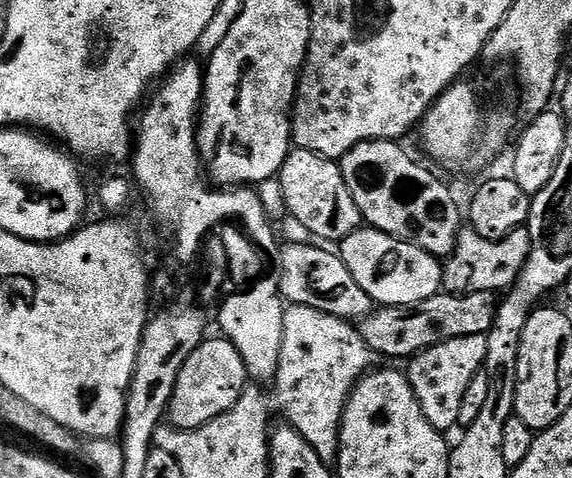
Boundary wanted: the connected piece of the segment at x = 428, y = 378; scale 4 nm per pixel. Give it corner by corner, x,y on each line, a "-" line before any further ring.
474,335
453,337
453,341
441,341
441,345
425,349
406,364
407,380
411,382
413,393
421,405
421,413
425,413
429,425
444,433
450,433
459,427
461,401
465,401
469,385
484,370
486,361
487,337

